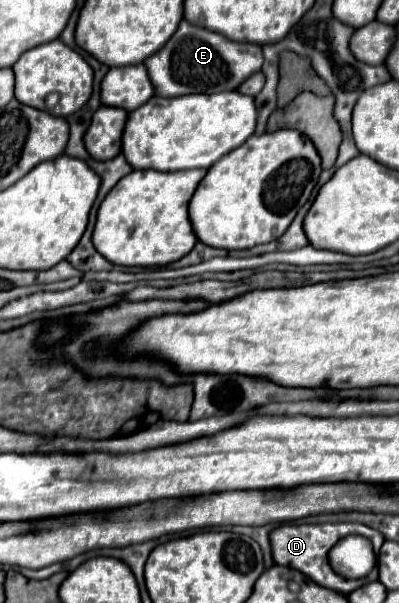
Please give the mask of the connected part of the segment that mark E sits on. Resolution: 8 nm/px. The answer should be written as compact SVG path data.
M181 21L175 35L163 45L161 51L145 61L155 95L179 97L189 93L219 93L237 89L249 75L261 71L263 49L253 43L235 43L221 33Z

